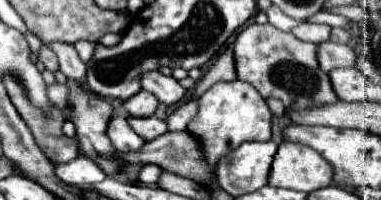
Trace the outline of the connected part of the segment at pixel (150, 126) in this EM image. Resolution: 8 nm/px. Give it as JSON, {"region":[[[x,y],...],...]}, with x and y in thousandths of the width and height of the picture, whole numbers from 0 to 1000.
{"region":[[[336,580],[336,620],[352,640],[352,660],[362,660],[383,700],[404,700],[409,680],[420,680],[420,670],[430,670],[441,650],[436,610],[415,600],[409,580],[383,580],[383,590]]]}

